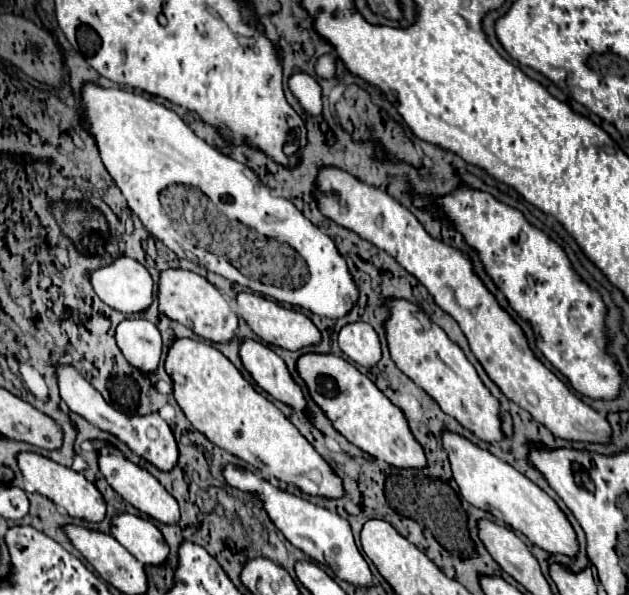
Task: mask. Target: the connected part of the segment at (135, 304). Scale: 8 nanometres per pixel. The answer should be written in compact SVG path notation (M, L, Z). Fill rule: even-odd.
M121 256L111 266L95 270L91 274L91 284L93 284L95 292L97 292L97 296L107 306L111 306L113 310L119 310L123 314L139 314L139 312L145 312L153 304L155 282L153 282L151 274L149 274L149 270L143 264L139 264L137 260L127 258L127 256Z

